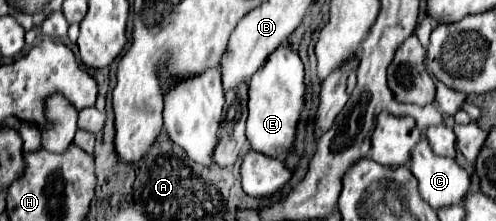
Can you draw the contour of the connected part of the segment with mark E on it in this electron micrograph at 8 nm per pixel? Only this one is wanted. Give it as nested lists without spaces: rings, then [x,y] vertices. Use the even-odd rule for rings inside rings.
[[[279,45],[265,65],[249,81],[249,117],[247,139],[251,147],[263,155],[283,157],[295,139],[295,127],[303,109],[303,63],[291,45]]]

